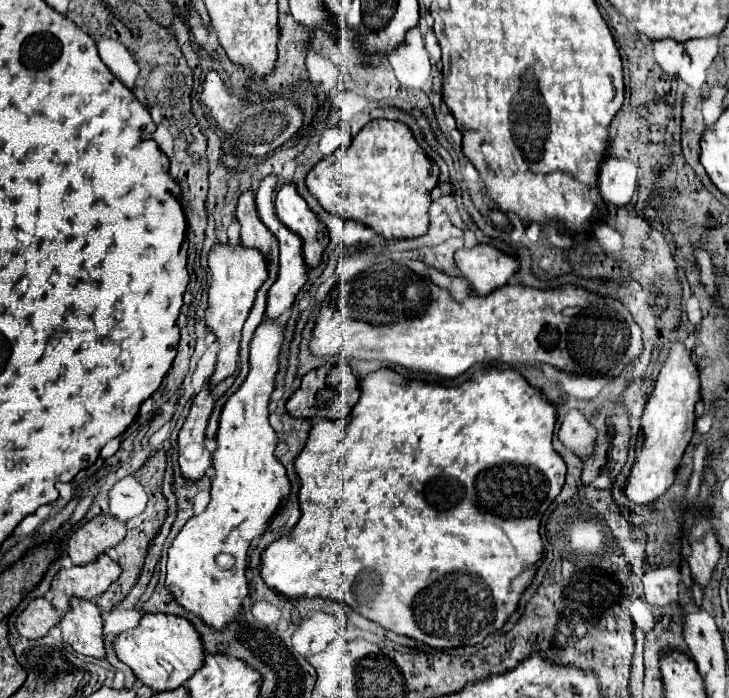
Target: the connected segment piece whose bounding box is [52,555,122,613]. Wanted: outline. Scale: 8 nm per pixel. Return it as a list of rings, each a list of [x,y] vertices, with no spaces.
[[[100,555],[98,561],[88,565],[60,569],[52,579],[52,605],[66,613],[72,597],[94,601],[120,577],[120,571],[120,565],[108,555]]]

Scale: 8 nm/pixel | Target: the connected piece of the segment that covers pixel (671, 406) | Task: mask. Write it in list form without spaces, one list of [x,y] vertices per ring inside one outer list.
[[[676,341],[670,347],[668,359],[662,371],[656,377],[654,391],[648,397],[648,403],[642,413],[642,427],[636,443],[636,461],[630,471],[630,483],[626,495],[634,503],[650,503],[658,499],[676,477],[682,455],[692,439],[696,413],[694,407],[700,401],[700,371],[692,361],[692,353],[684,343]]]

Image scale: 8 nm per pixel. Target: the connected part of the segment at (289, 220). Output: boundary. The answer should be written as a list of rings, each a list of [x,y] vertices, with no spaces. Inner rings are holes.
[[[284,183],[276,193],[276,213],[288,229],[298,233],[304,241],[304,259],[312,269],[320,263],[322,251],[330,243],[326,225],[312,213],[308,203],[298,195],[294,183]]]

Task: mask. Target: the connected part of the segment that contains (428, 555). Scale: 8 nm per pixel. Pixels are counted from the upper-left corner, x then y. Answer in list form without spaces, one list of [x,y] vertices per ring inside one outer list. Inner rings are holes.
[[[378,369],[364,377],[362,395],[354,409],[338,419],[316,419],[302,453],[296,457],[296,473],[300,477],[300,521],[290,533],[282,535],[262,553],[262,579],[270,589],[284,597],[324,597],[336,599],[352,607],[362,617],[398,635],[412,637],[430,647],[450,649],[462,645],[476,645],[490,633],[502,629],[508,617],[516,611],[524,589],[532,583],[538,569],[536,563],[544,553],[540,537],[540,521],[550,503],[564,487],[566,463],[552,447],[552,431],[556,425],[556,405],[544,393],[532,387],[522,373],[514,369],[484,369],[474,373],[468,381],[456,387],[444,387],[420,379],[406,379],[396,371]]]

